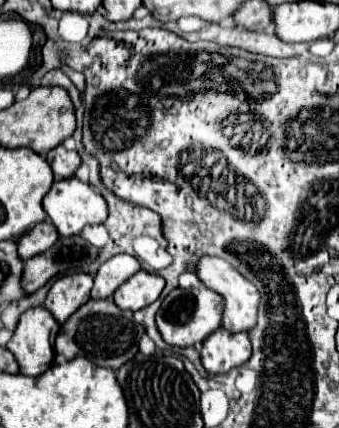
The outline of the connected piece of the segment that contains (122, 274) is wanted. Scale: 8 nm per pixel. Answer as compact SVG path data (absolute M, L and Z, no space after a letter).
M116 254L106 260L94 278L92 298L112 298L116 288L140 270L140 262L130 254Z

